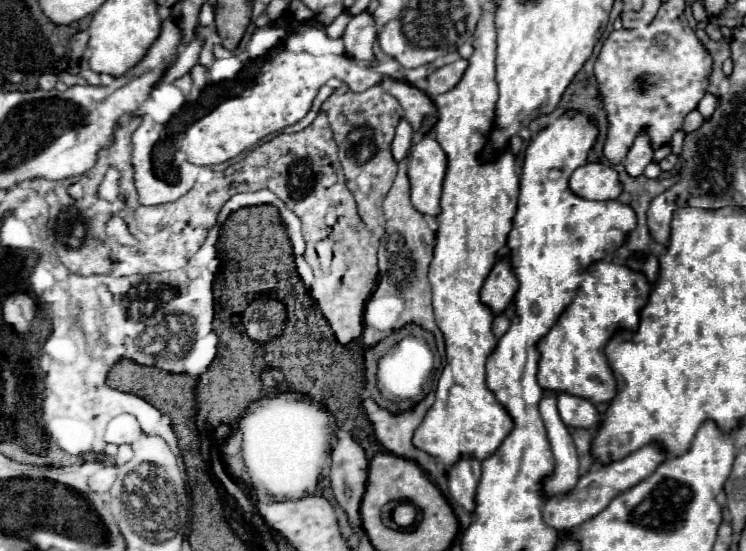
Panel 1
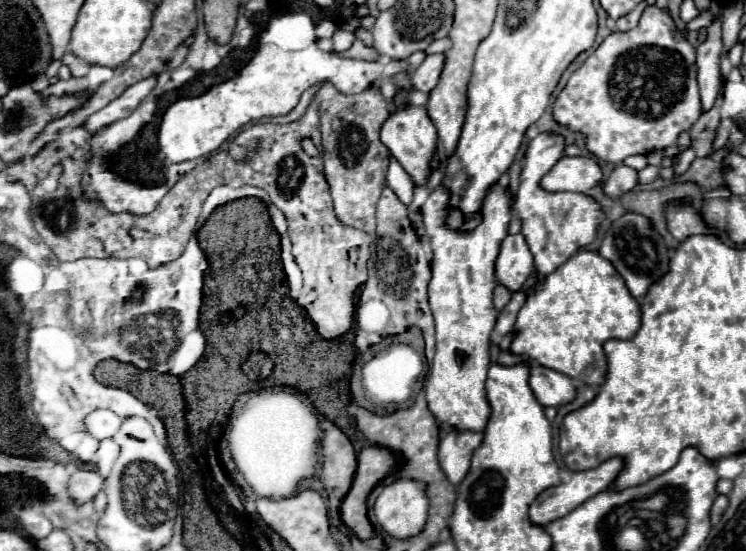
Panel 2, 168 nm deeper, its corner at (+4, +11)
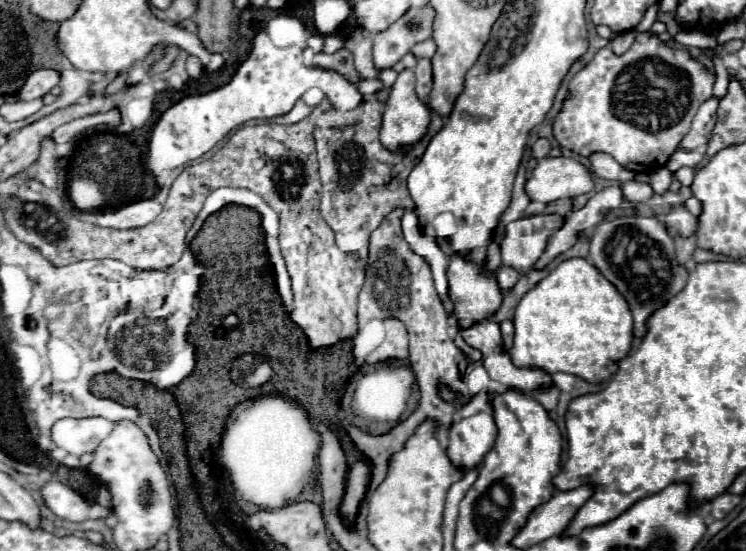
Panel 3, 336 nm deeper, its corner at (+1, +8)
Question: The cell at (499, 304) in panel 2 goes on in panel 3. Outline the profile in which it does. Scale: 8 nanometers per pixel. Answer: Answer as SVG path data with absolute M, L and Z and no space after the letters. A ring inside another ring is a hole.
M501 266L501 268L497 270L497 282L499 282L501 288L511 288L511 286L515 286L517 278L519 278L519 272L517 272L515 268Z

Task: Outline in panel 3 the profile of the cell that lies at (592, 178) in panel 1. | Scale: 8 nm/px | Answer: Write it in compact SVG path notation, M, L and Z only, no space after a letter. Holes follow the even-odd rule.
M543 158L525 182L525 192L535 202L575 198L593 190L591 172L573 158Z

